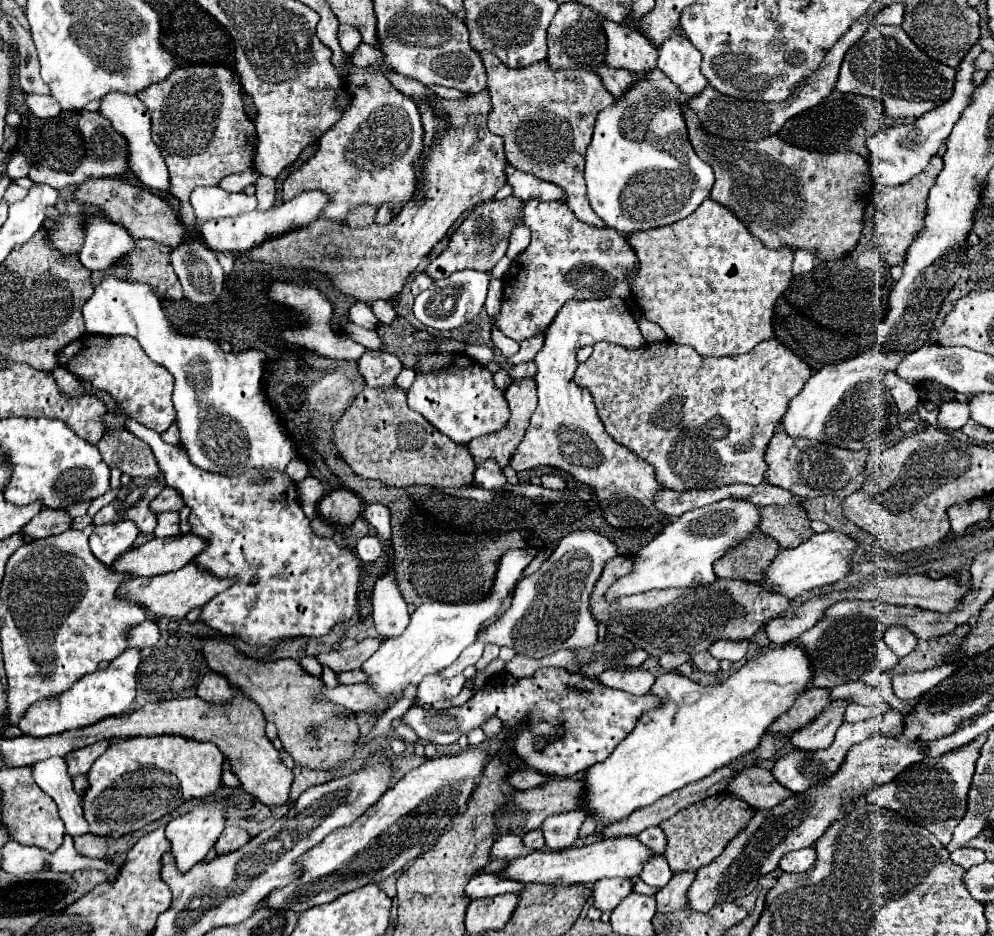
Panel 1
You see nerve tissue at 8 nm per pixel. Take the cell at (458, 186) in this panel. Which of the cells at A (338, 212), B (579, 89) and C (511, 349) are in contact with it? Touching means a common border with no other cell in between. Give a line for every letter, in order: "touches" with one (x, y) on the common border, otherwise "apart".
A: touches (398, 89)
B: touches (491, 131)
C: apart

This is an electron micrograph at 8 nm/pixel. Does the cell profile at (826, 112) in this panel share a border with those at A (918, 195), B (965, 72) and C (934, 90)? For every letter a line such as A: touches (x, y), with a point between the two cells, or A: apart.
A: apart
B: touches (876, 132)
C: touches (875, 98)

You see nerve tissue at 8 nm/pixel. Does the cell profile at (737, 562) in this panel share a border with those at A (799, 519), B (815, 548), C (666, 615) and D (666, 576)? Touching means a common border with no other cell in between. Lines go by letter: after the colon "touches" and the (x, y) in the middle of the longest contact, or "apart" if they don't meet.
A: touches (770, 537)
B: touches (769, 565)
C: touches (739, 579)
D: touches (731, 550)

